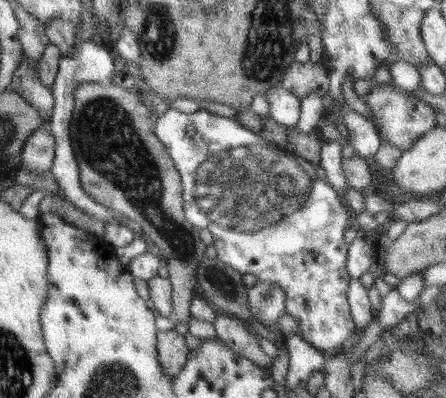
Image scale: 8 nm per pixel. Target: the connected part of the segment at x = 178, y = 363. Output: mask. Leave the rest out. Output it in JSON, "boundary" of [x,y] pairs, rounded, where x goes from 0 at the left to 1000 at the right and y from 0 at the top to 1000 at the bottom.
{"boundary":[[[390,827],[350,837],[350,882],[363,932],[390,952],[417,915],[424,877],[410,839]]]}

